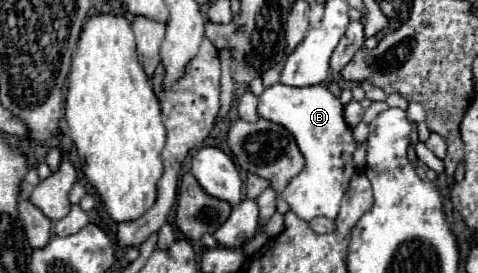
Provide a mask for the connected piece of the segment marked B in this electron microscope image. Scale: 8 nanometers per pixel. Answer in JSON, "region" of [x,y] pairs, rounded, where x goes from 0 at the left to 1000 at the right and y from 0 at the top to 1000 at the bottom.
{"region":[[[582,300],[544,344],[540,418],[544,432],[598,462],[598,476],[615,491],[623,542],[640,579],[636,623],[619,652],[611,652],[594,703],[586,703],[586,718],[603,740],[607,769],[640,813],[649,813],[661,791],[703,799],[715,718],[728,696],[732,652],[745,630],[736,564],[749,542],[736,469],[720,440],[720,388],[711,359],[703,359],[674,308],[619,322]]]}

